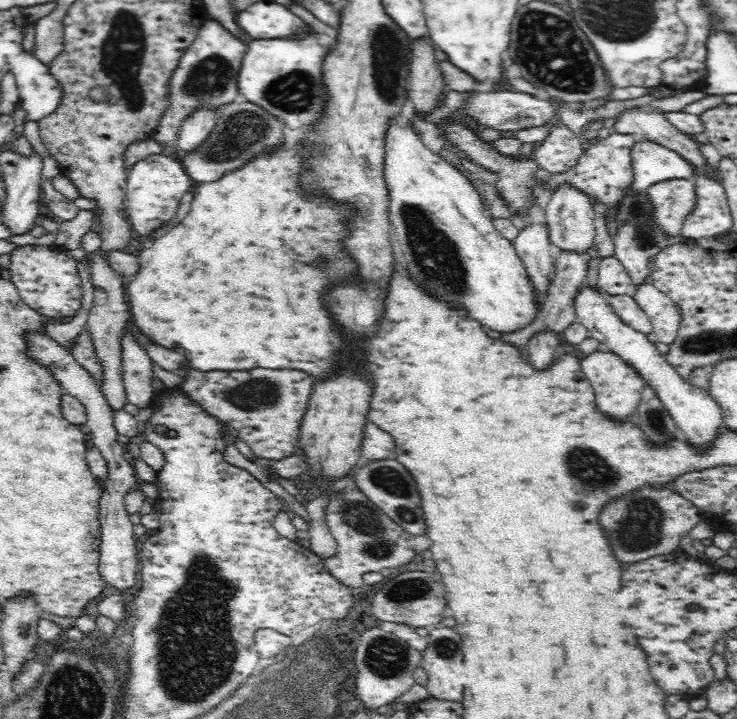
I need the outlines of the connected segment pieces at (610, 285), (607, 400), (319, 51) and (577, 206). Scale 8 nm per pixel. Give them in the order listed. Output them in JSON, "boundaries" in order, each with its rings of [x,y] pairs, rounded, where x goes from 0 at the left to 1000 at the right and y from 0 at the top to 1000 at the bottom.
{"boundaries":[[[[830,355],[818,357],[811,367],[810,398],[824,410],[849,409],[858,413],[864,402],[849,373]]],[[[806,488],[786,503],[787,517],[796,529],[795,535],[803,540],[803,551],[809,551],[806,559],[811,570],[820,579],[830,584],[841,584],[841,587],[859,581],[863,565],[868,559],[870,544],[875,538],[874,530],[868,529],[868,524],[853,513],[841,497],[828,488]]],[[[412,46],[395,54],[343,54],[334,64],[323,99],[322,122],[326,138],[346,143],[366,159],[385,167],[391,178],[407,178],[434,159],[437,113],[434,86],[441,64],[431,58],[430,46]]],[[[771,255],[758,259],[746,275],[739,289],[741,306],[744,307],[745,332],[754,349],[773,349],[782,352],[794,352],[805,341],[807,330],[807,295],[801,277],[795,270],[784,263],[771,257]]]]}

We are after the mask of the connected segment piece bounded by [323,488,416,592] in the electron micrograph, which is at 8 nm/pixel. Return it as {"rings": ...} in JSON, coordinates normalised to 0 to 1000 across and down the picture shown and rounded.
{"rings":[[[486,679],[480,684],[448,687],[445,684],[445,707],[442,707],[442,730],[456,750],[457,769],[453,776],[440,779],[440,789],[463,812],[483,823],[491,818],[493,800],[516,796],[521,790],[536,793],[551,786],[564,771],[562,766],[562,744],[551,740],[537,729],[518,708],[513,707]]]}

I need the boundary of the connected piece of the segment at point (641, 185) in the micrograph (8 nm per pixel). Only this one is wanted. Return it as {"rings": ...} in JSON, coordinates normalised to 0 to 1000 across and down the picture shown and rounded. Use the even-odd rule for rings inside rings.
{"rings":[[[870,195],[856,211],[859,253],[853,261],[858,268],[874,268],[879,259],[890,253],[909,250],[942,250],[944,236],[938,225],[921,211],[905,204]]]}

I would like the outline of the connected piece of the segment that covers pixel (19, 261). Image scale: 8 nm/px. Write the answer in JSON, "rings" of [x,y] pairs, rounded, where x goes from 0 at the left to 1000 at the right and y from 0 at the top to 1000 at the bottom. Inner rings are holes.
{"rings":[[[34,341],[15,352],[15,391],[22,396],[26,410],[38,426],[54,437],[76,442],[99,441],[110,428],[111,396],[103,360],[85,348],[64,341]]]}

